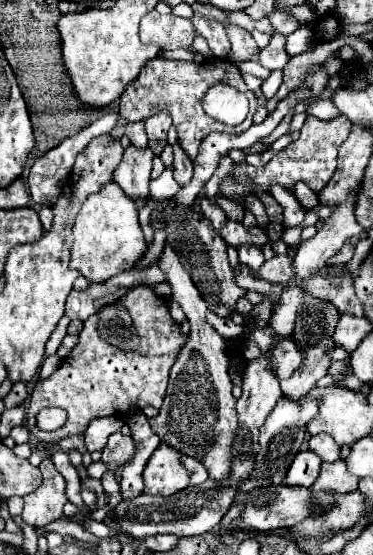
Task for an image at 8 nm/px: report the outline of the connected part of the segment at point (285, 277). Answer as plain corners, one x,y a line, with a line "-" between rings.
274,255
258,271
250,269
250,275
272,283
290,283
294,279
294,265
288,255

